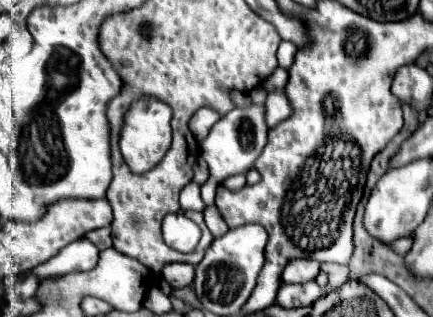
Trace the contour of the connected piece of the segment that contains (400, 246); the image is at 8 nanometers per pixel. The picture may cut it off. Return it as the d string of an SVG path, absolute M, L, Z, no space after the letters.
M400 237L400 239L396 239L396 241L392 241L392 243L388 243L390 245L390 249L394 251L394 253L398 253L398 255L404 255L410 247L412 247L412 237Z

